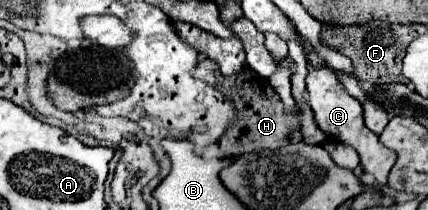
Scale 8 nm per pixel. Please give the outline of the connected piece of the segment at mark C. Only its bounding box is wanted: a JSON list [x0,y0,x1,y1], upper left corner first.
[306,52,396,186]

